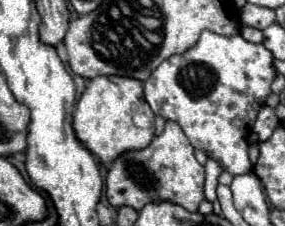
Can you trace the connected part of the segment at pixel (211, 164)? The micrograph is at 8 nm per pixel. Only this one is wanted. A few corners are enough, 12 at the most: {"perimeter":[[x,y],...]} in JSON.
{"perimeter":[[215,159],[205,163],[205,197],[217,199],[223,167]]}

